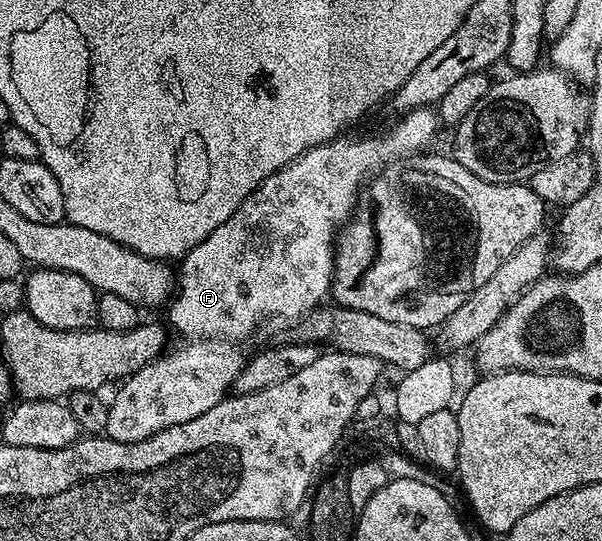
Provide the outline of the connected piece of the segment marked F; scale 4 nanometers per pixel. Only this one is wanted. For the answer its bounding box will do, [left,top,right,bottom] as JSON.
[105,107,438,442]

